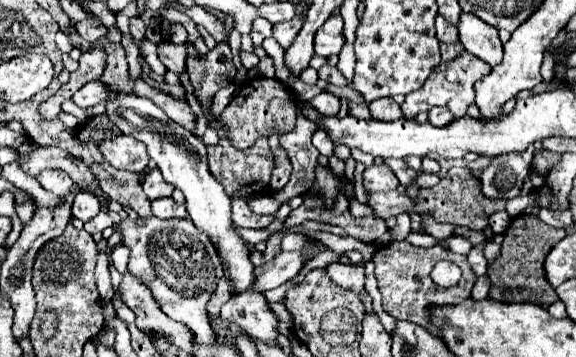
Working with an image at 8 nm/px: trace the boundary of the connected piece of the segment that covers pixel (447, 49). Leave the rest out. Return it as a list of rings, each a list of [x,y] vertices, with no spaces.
[[[454,42],[454,44],[440,44],[440,52],[442,52],[442,60],[448,62],[448,60],[458,58],[458,54],[462,54],[464,50],[460,42]]]

